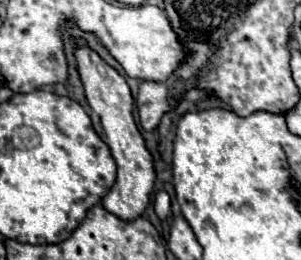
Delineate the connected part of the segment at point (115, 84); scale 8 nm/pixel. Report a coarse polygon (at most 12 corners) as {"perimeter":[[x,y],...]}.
{"perimeter":[[86,41],[78,73],[118,165],[102,207],[142,217],[156,181],[130,87]]}

